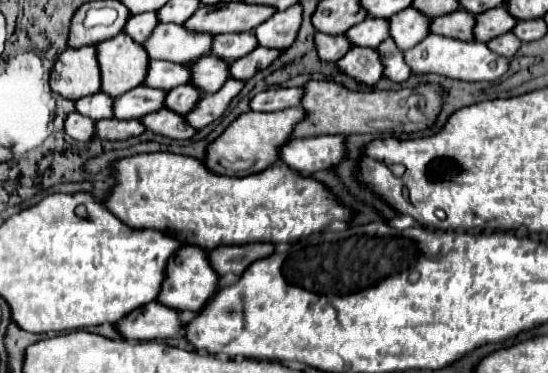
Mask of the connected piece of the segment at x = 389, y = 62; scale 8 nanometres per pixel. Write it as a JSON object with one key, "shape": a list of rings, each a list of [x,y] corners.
{"shape":[[[389,37],[379,45],[379,57],[383,63],[383,75],[393,81],[393,83],[403,83],[409,75],[411,69],[407,67],[407,63],[403,61],[403,53],[395,47],[395,41]]]}

